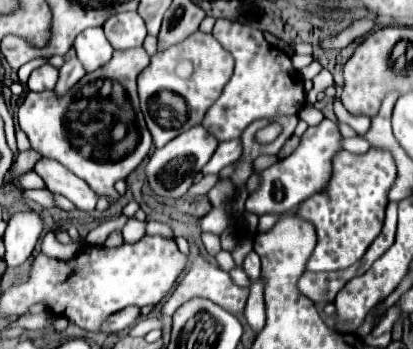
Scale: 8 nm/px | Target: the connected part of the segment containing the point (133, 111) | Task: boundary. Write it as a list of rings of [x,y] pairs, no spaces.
[[[143,48],[119,50],[103,68],[85,74],[63,96],[55,90],[27,92],[17,118],[31,148],[61,162],[99,196],[115,196],[115,182],[125,180],[145,160],[153,144],[137,98],[137,76],[147,64],[149,56]]]

